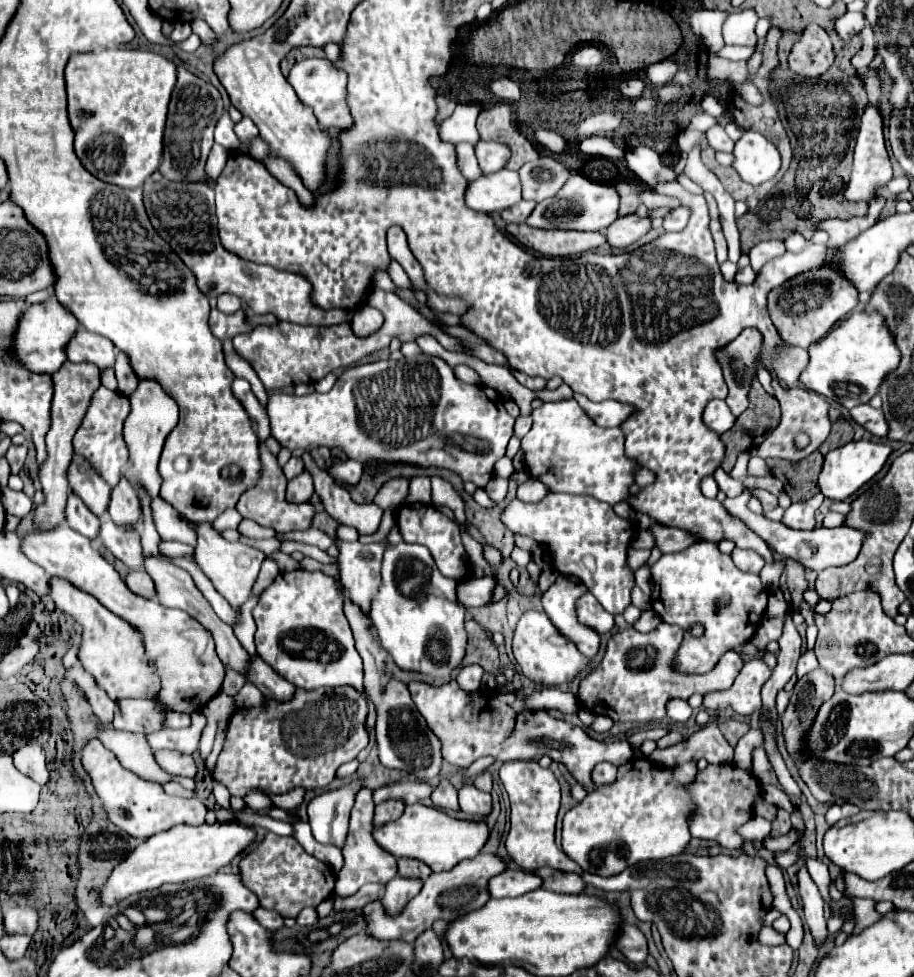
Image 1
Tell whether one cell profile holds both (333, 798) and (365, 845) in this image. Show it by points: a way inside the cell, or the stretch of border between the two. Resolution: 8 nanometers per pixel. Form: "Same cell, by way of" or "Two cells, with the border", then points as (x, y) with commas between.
Two cells, with the border (341, 848), (345, 845), (346, 842), (346, 837), (349, 831), (351, 810), (353, 809), (357, 794), (363, 788), (365, 788)

